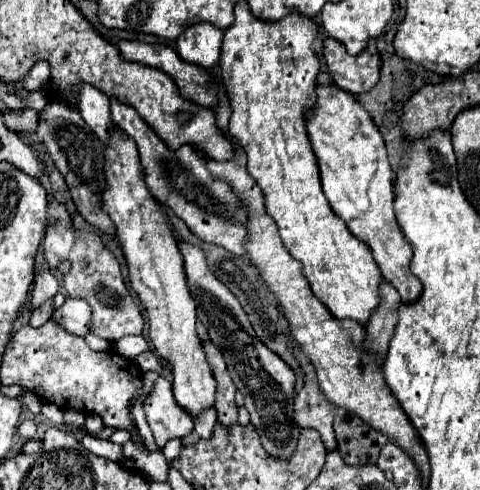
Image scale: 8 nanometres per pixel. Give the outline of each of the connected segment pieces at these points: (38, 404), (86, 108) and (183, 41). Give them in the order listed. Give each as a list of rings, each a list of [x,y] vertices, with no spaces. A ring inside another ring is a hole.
[[[26,391],[24,395],[20,397],[23,403],[26,403],[26,406],[34,413],[39,414],[43,405],[42,399],[36,394],[34,395],[30,391]]]
[[[82,85],[80,87],[80,115],[86,121],[86,125],[98,135],[98,139],[108,145],[108,133],[114,127],[112,119],[110,119],[110,99],[90,87],[90,85]]]
[[[210,23],[190,25],[176,41],[178,55],[184,61],[190,61],[198,67],[210,69],[220,59],[222,37],[224,37],[224,33],[216,27],[212,27]]]

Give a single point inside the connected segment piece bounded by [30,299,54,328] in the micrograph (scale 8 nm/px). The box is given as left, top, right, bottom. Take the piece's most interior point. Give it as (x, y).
(40, 316)

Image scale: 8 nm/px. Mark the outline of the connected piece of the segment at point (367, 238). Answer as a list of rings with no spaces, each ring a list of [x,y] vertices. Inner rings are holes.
[[[316,85],[316,103],[306,113],[306,123],[330,207],[346,223],[350,233],[370,247],[384,279],[396,287],[402,301],[416,301],[422,293],[422,283],[410,271],[414,251],[394,217],[394,173],[378,127],[358,99],[336,85]]]

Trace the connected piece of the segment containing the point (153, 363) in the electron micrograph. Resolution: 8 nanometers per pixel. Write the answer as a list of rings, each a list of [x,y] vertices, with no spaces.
[[[144,351],[140,357],[136,357],[136,363],[142,371],[158,371],[158,373],[164,373],[164,367],[160,365],[158,357],[152,353],[152,351]]]

